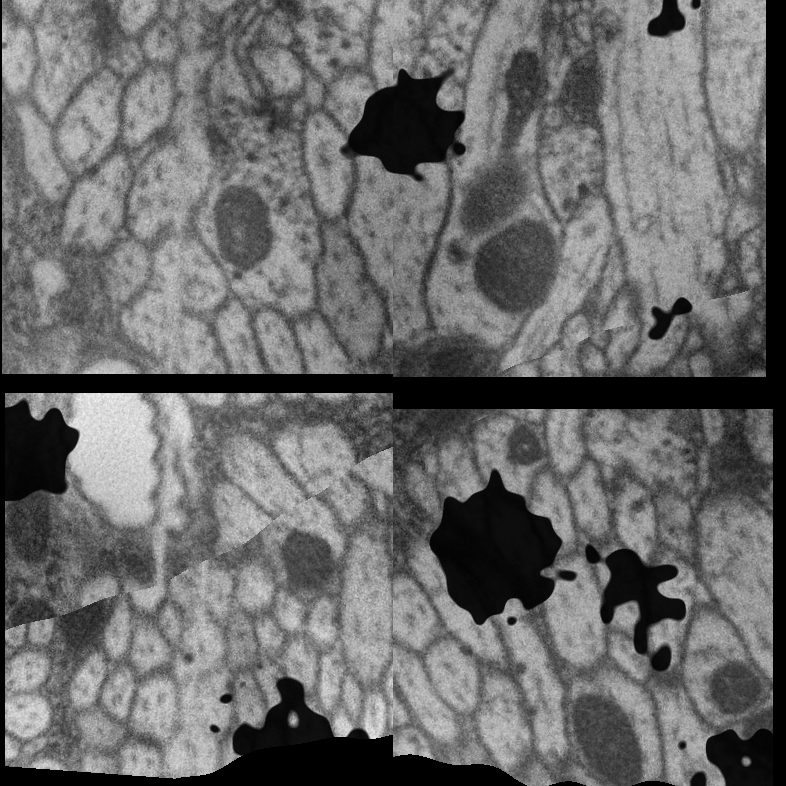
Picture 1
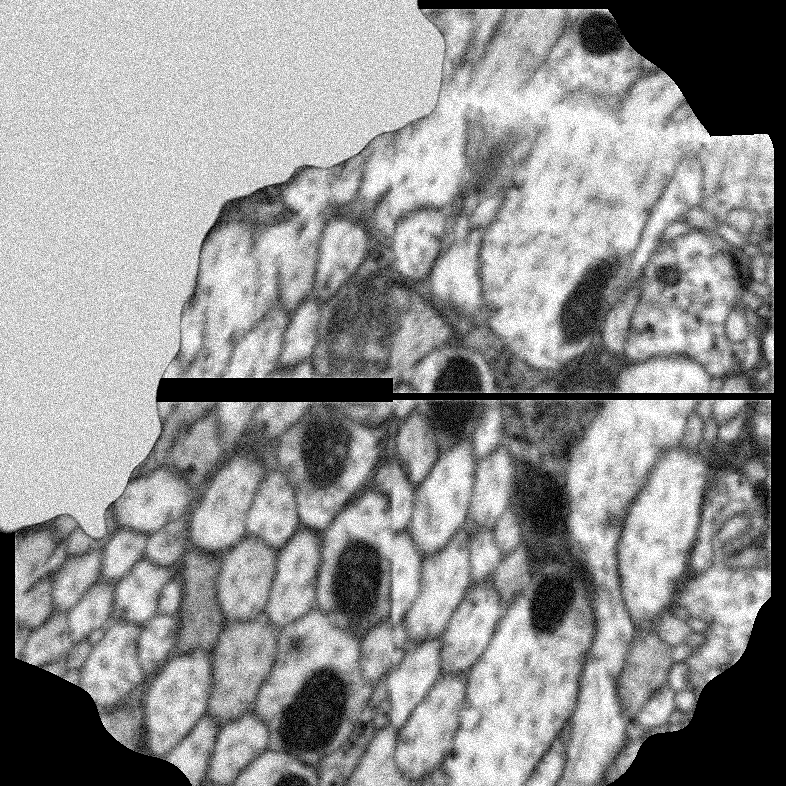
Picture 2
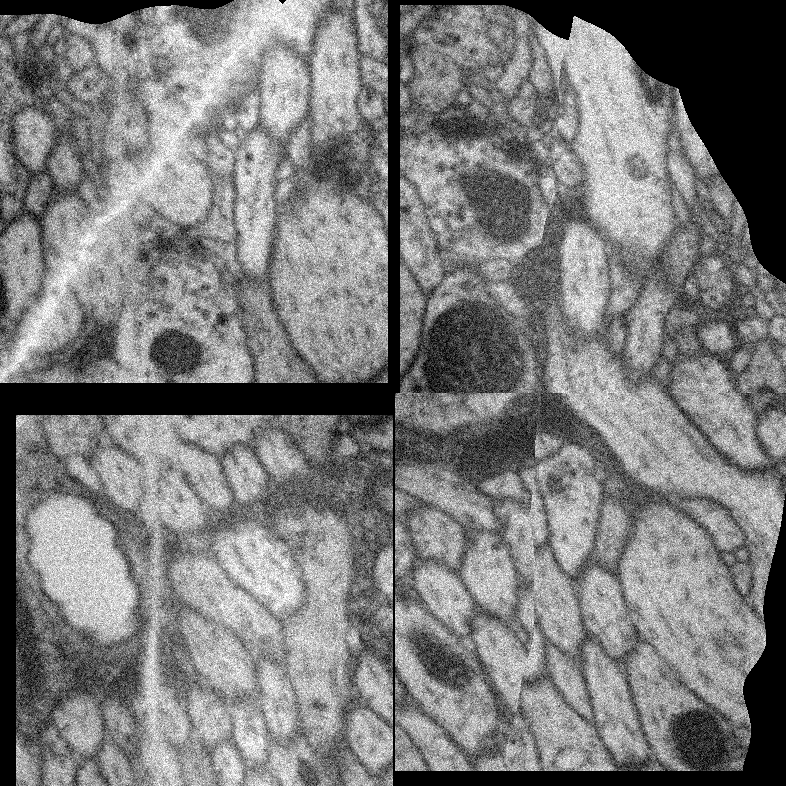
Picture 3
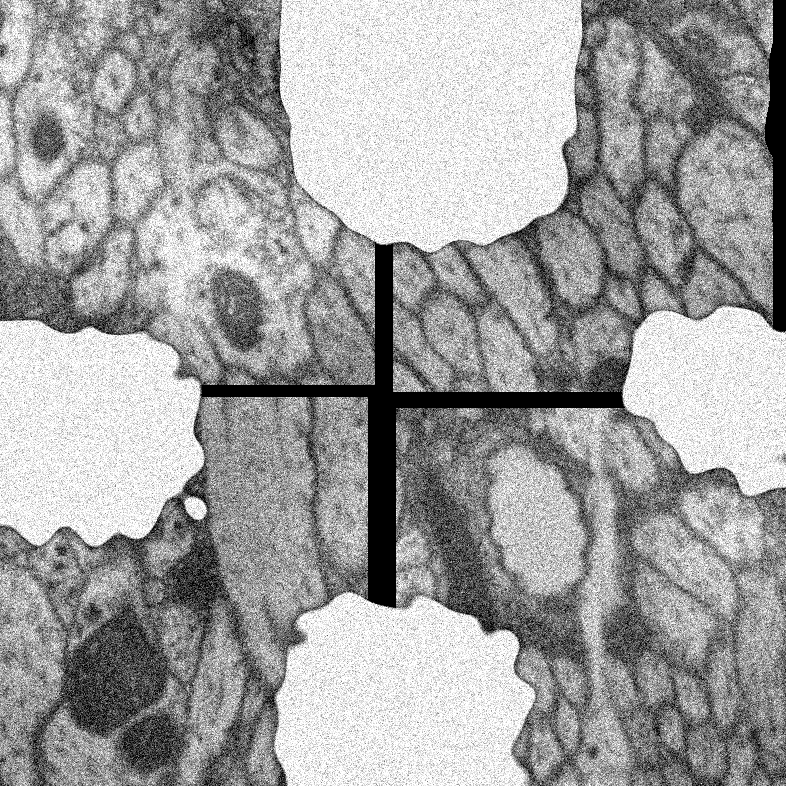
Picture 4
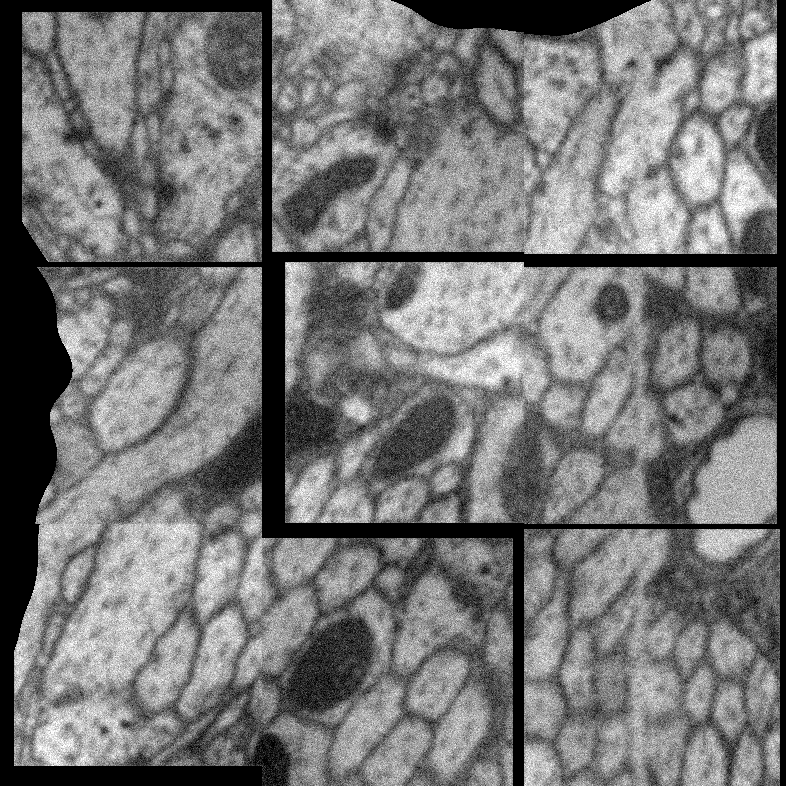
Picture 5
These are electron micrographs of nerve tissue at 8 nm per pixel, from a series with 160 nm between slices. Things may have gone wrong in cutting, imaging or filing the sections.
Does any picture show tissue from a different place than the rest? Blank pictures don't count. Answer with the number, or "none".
none

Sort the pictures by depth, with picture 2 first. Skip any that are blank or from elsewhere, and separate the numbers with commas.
2, 5, 3, 4, 1

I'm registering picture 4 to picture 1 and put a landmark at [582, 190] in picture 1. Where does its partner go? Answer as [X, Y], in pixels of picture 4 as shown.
[205, 661]

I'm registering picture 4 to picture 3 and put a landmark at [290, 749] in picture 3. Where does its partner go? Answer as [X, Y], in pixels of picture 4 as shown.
[734, 674]

